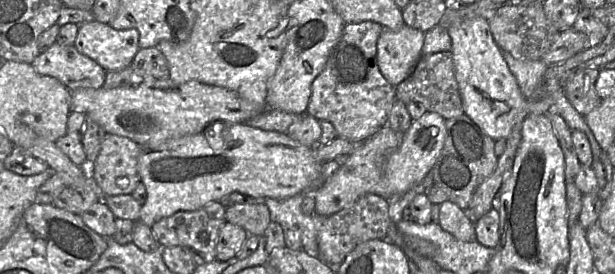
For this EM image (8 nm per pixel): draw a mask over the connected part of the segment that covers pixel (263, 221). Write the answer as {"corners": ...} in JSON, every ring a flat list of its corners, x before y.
{"corners":[[233,204,226,207,225,218,227,222,242,227,254,236,262,236,271,221,265,204]]}

